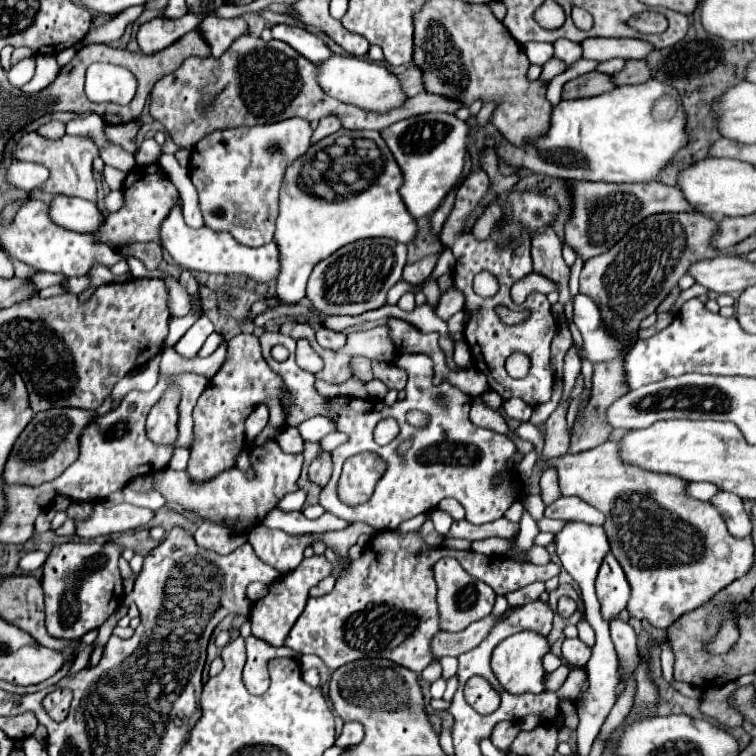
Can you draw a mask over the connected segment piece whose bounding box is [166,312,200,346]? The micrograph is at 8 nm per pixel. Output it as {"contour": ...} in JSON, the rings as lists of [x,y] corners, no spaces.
{"contour":[[[190,312],[190,314],[184,316],[184,318],[172,318],[172,320],[170,320],[170,332],[168,332],[168,338],[166,338],[166,346],[174,346],[174,344],[186,334],[186,330],[198,320],[198,316],[200,316],[200,314]]]}

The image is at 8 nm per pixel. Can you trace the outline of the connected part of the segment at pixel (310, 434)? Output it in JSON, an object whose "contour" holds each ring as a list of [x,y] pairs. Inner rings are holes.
{"contour":[[[314,416],[314,418],[298,424],[298,430],[300,430],[302,438],[306,438],[306,442],[314,442],[314,440],[322,440],[326,434],[336,432],[336,426],[326,416]]]}

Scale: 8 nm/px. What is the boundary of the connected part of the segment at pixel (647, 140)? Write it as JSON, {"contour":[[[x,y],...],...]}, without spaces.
{"contour":[[[650,80],[646,84],[636,86],[618,86],[612,92],[594,96],[594,98],[578,98],[578,100],[562,100],[552,110],[552,124],[548,130],[548,136],[536,140],[536,150],[518,150],[510,142],[504,142],[500,146],[500,156],[512,166],[512,168],[528,168],[532,172],[540,172],[554,178],[564,180],[594,180],[594,182],[656,182],[660,172],[672,162],[672,158],[688,144],[686,136],[686,112],[680,108],[672,120],[654,120],[652,118],[652,104],[654,100],[662,96],[674,96],[678,98],[678,90],[674,86],[662,84],[658,80]]]}

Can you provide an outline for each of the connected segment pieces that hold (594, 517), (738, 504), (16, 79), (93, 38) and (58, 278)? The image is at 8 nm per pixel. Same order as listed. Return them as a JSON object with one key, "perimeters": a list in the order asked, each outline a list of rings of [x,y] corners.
{"perimeters":[[[[562,496],[558,500],[554,500],[550,506],[546,506],[544,512],[546,518],[560,518],[560,520],[578,520],[578,522],[586,522],[586,524],[604,524],[604,516],[592,508],[590,504],[582,502],[576,496]]],[[[720,492],[710,502],[726,518],[728,532],[734,538],[748,538],[752,534],[752,522],[750,522],[750,516],[744,510],[744,500],[742,498],[738,498],[736,494],[730,494],[730,492]]],[[[28,56],[28,58],[22,58],[18,64],[14,64],[8,72],[8,80],[12,86],[18,86],[22,88],[30,78],[34,76],[34,58]]],[[[136,6],[134,10],[124,10],[124,12],[118,14],[116,18],[108,20],[104,26],[92,30],[92,32],[84,38],[84,42],[78,42],[74,48],[78,51],[88,44],[110,44],[110,42],[118,40],[118,38],[124,34],[126,24],[130,24],[132,20],[136,20],[136,18],[142,14],[142,10],[144,10],[144,6],[140,6],[140,8]]],[[[40,272],[40,274],[32,276],[30,280],[38,286],[38,290],[42,290],[42,288],[48,288],[52,284],[62,284],[64,280],[68,280],[68,276],[64,276],[64,274],[52,274],[52,272]]]]}

